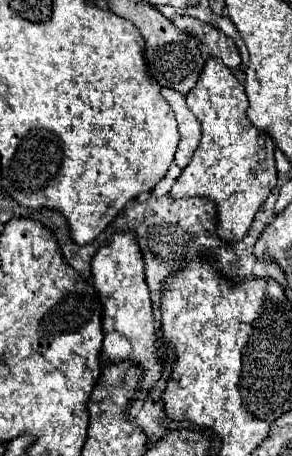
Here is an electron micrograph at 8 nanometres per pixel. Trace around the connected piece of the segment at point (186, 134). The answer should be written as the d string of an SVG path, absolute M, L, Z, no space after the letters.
M162 88L162 96L170 104L170 108L174 110L176 120L178 120L178 130L180 130L180 144L178 144L178 152L176 152L174 162L180 168L186 168L188 162L192 160L198 144L200 144L200 122L186 106L186 100L182 94L178 94L170 88Z

